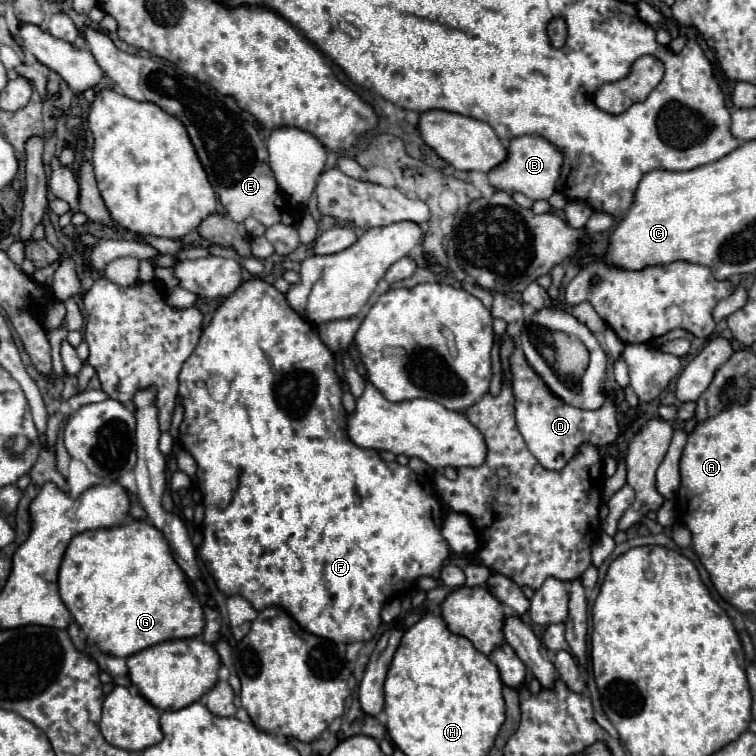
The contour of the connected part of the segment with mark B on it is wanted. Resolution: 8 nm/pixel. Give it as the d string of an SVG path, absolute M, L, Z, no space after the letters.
M524 134L518 138L512 138L508 144L508 160L502 162L502 166L496 166L488 178L492 182L492 186L496 186L498 190L506 190L506 192L522 192L532 200L548 200L554 190L556 190L556 182L560 178L560 170L564 164L564 154L546 138L542 136L534 136L534 134Z

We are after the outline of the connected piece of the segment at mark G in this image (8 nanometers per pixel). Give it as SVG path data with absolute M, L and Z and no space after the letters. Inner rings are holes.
M144 520L74 536L60 566L58 586L86 638L112 656L128 658L164 640L194 638L206 624L202 602L174 562L164 534Z

